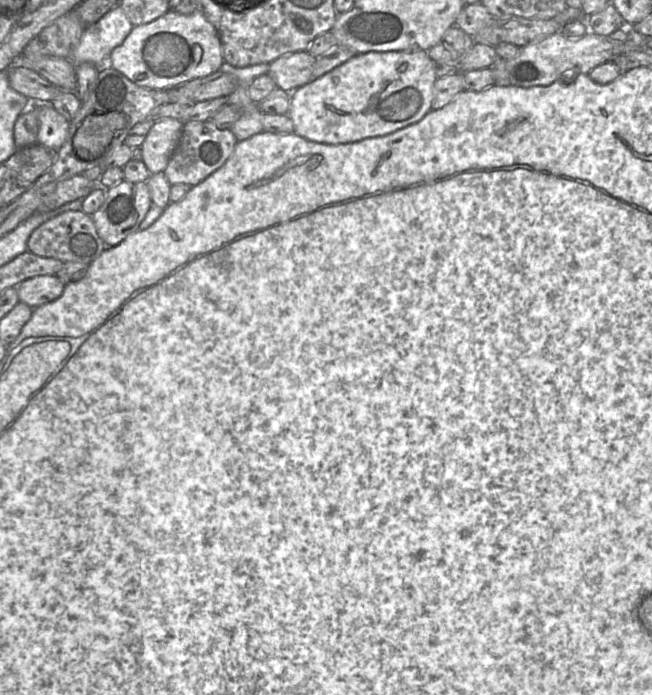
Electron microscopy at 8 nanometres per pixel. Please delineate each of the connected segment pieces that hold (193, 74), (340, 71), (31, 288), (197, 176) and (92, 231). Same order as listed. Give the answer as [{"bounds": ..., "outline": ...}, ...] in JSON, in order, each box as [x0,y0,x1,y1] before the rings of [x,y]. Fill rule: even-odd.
[{"bounds":[108,9,223,89],"outline":[[[169,9],[152,22],[134,26],[124,42],[111,53],[108,65],[136,85],[149,89],[169,89],[218,71],[223,63],[222,44],[217,28],[202,13],[183,15]]]},{"bounds":[288,50,436,145],"outline":[[[424,50],[357,54],[330,72],[291,92],[288,116],[293,122],[295,134],[316,143],[337,145],[386,136],[419,122],[432,110],[436,80],[434,62]]]},{"bounds":[17,275,64,308],"outline":[[[39,275],[21,282],[17,292],[20,302],[37,308],[58,299],[64,288],[56,275]]]},{"bounds":[163,120,238,186],"outline":[[[210,120],[188,121],[183,124],[182,136],[163,171],[171,185],[195,186],[224,165],[238,140],[230,129],[219,129]]]},{"bounds":[27,210,106,263],"outline":[[[82,210],[67,211],[37,227],[27,241],[27,250],[41,257],[65,262],[91,263],[106,245],[97,233],[92,216]]]}]

